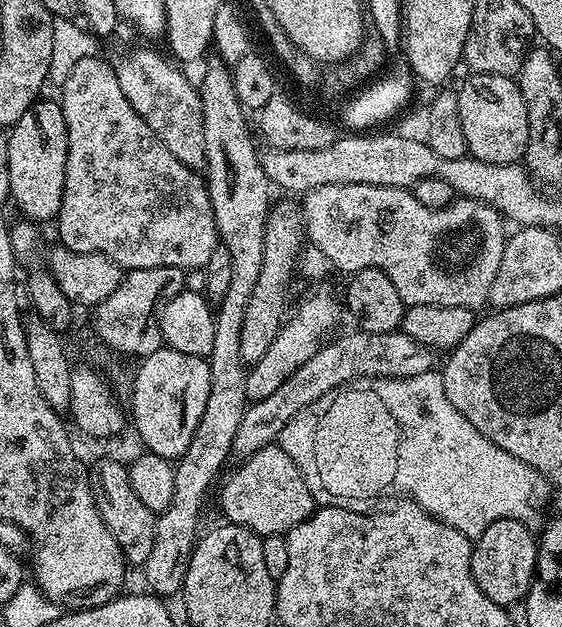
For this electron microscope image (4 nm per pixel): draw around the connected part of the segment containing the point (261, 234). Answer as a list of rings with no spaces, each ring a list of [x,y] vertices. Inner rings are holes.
[[[213,58],[198,83],[200,105],[203,106],[203,136],[205,152],[205,181],[211,198],[212,213],[220,243],[231,250],[231,283],[215,312],[215,343],[208,356],[211,370],[211,390],[207,394],[207,410],[199,418],[191,446],[176,461],[175,492],[171,504],[157,517],[155,546],[151,558],[143,565],[145,580],[152,591],[162,598],[176,597],[185,582],[189,555],[199,539],[197,523],[205,504],[205,490],[218,474],[225,458],[233,452],[239,422],[247,407],[245,382],[247,365],[239,358],[239,333],[243,331],[243,314],[259,278],[265,245],[266,218],[271,211],[269,194],[272,185],[261,166],[260,151],[255,146],[252,125],[247,122],[246,109],[238,102],[233,77],[228,65]]]

